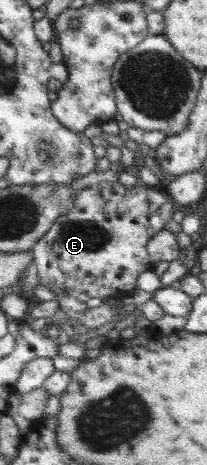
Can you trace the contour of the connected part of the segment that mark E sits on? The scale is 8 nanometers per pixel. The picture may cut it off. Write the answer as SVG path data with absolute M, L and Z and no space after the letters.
M101 182L96 187L80 189L72 210L55 218L48 232L36 241L30 250L33 262L38 270L40 284L46 286L56 295L73 296L80 302L89 298L122 299L136 289L136 279L140 272L154 269L147 251L147 242L164 229L165 223L171 221L172 214L178 210L178 204L161 191L148 187L142 182L132 188L124 187L119 182Z

